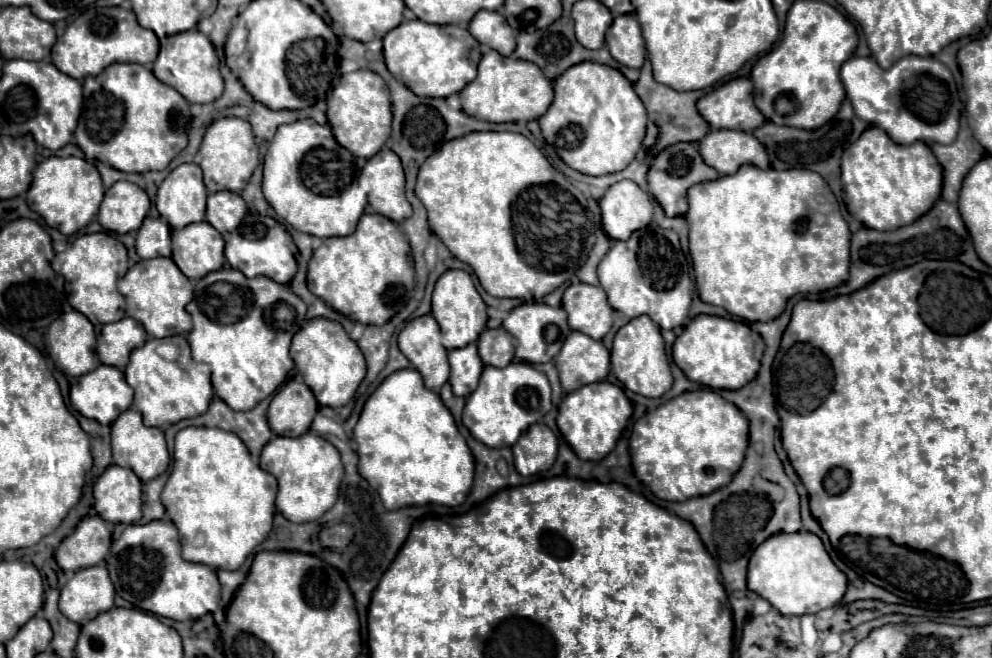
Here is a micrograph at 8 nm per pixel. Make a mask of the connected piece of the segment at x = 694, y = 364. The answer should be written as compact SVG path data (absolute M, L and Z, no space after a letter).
M701 315L695 317L685 331L677 337L673 345L673 361L683 369L683 373L701 385L711 389L741 389L755 379L765 343L757 331L749 325L733 319Z

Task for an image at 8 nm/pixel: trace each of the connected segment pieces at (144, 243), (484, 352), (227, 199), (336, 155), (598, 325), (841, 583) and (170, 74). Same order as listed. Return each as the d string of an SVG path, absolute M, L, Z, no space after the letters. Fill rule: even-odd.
M147 217L137 231L135 247L141 259L171 257L171 227L161 219Z
M503 327L485 329L481 337L477 339L477 347L479 347L479 355L483 363L493 365L493 367L509 365L515 355L515 341Z
M217 191L207 199L207 223L211 223L219 233L233 231L247 213L247 205L239 193Z
M301 119L293 123L285 123L277 129L273 141L267 147L263 159L263 195L275 209L279 217L285 219L291 227L301 233L309 233L315 237L345 237L355 231L359 217L367 205L367 195L357 191L355 181L355 157L345 147L337 143L329 125L319 125L313 119ZM353 185L353 197L347 197L347 189Z
M575 283L563 293L563 309L569 325L593 339L603 339L613 327L613 309L607 303L607 293L601 287Z
M809 531L775 533L751 557L747 587L783 615L807 615L837 605L845 595L847 577L835 567L817 535Z
M197 29L177 33L167 39L167 45L161 47L159 57L153 63L153 73L159 81L177 89L189 103L211 103L223 93L223 77L219 73L219 59L215 47L207 35Z

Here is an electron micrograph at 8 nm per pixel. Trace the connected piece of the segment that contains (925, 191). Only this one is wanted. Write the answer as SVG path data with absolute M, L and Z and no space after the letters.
M873 125L843 153L841 181L843 201L857 221L877 231L893 231L913 223L933 207L941 195L943 169L925 143L899 145Z

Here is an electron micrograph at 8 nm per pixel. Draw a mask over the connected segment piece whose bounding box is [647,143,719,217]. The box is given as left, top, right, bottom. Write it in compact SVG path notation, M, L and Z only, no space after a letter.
M675 143L667 149L663 149L653 165L647 171L647 181L649 181L649 191L655 195L655 199L659 201L659 205L663 207L667 217L677 217L677 215L685 215L687 213L687 189L697 185L697 183L705 183L705 181L713 181L717 179L719 173L717 169L709 167L701 153L699 153L699 145L697 143Z

